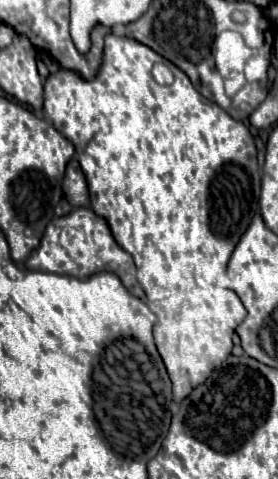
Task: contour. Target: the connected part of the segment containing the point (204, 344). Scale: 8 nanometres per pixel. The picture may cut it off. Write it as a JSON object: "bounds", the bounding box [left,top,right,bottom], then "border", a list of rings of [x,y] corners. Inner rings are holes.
{"bounds":[44,34,260,404],"border":[[[114,34],[106,36],[106,44],[104,44],[104,64],[98,72],[98,76],[92,82],[84,82],[80,76],[76,76],[70,70],[58,70],[56,74],[50,74],[46,84],[44,84],[44,108],[54,124],[54,128],[58,128],[58,132],[62,132],[62,136],[66,136],[74,148],[76,148],[76,158],[86,174],[88,180],[88,188],[90,188],[90,200],[92,200],[92,210],[96,212],[96,216],[104,218],[112,230],[114,240],[132,254],[136,268],[138,268],[138,282],[146,292],[148,298],[148,308],[158,316],[158,322],[154,326],[154,340],[156,340],[156,348],[168,368],[170,380],[172,380],[172,388],[174,388],[174,402],[180,404],[184,398],[188,398],[188,394],[206,382],[206,378],[218,370],[226,358],[232,354],[232,334],[236,332],[236,328],[242,324],[242,320],[246,318],[246,308],[242,306],[238,294],[230,288],[226,288],[222,284],[222,278],[226,274],[226,266],[228,260],[240,240],[240,236],[248,230],[252,218],[258,212],[258,198],[260,198],[260,166],[256,160],[256,144],[254,138],[250,134],[250,130],[240,122],[234,120],[226,110],[222,110],[216,102],[206,100],[204,96],[200,96],[200,92],[192,86],[190,78],[176,68],[174,64],[166,62],[162,56],[158,56],[154,50],[146,48],[144,44],[138,44],[136,40],[130,38],[118,38]],[[154,64],[166,64],[172,74],[174,74],[174,82],[170,86],[160,86],[154,78],[152,78],[152,66]]]}

